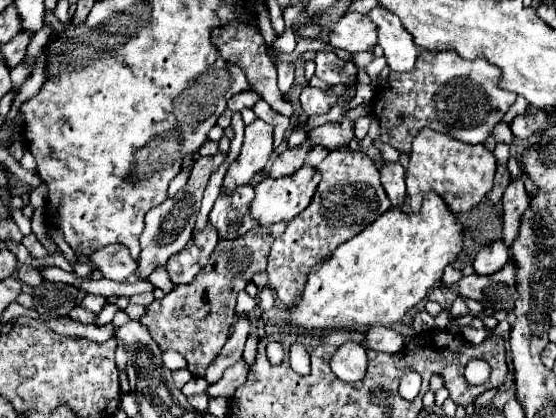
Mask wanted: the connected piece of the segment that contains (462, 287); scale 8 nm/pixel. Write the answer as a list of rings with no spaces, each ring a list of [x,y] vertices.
[[[509,259],[505,267],[493,275],[461,277],[457,281],[457,291],[467,299],[479,301],[487,309],[511,311],[515,307],[515,301],[519,299],[515,275],[517,265],[513,259]]]

